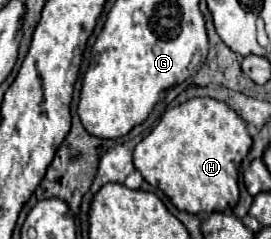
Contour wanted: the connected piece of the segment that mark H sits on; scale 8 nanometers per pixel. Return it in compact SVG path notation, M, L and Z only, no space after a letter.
M195 97L163 113L157 127L135 147L133 163L143 179L159 187L179 211L191 215L231 211L239 201L239 167L253 145L249 139L247 121L225 101Z

